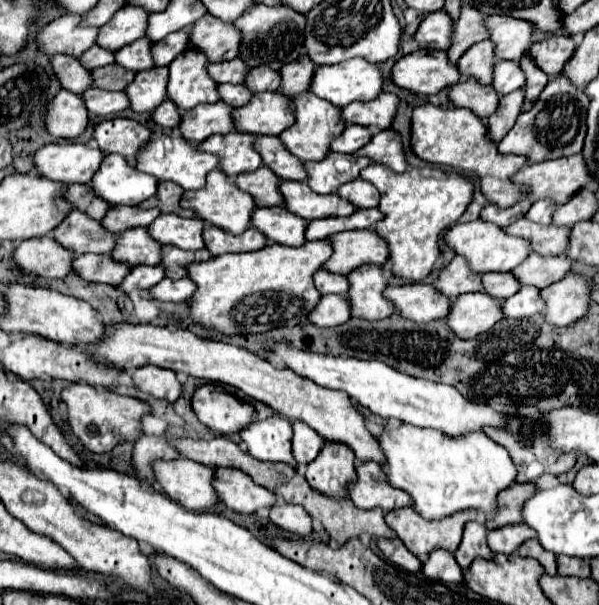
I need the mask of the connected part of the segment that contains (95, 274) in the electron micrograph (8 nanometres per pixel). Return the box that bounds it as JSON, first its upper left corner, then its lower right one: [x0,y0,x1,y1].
[73,254,131,286]

